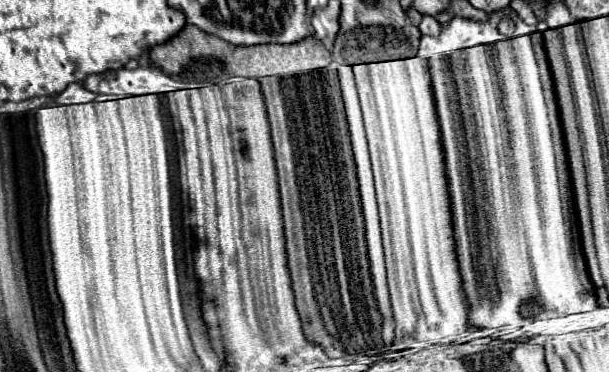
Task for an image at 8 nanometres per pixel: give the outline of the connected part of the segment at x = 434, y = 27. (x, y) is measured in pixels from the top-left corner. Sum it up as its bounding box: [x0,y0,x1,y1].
[420,16,440,36]

